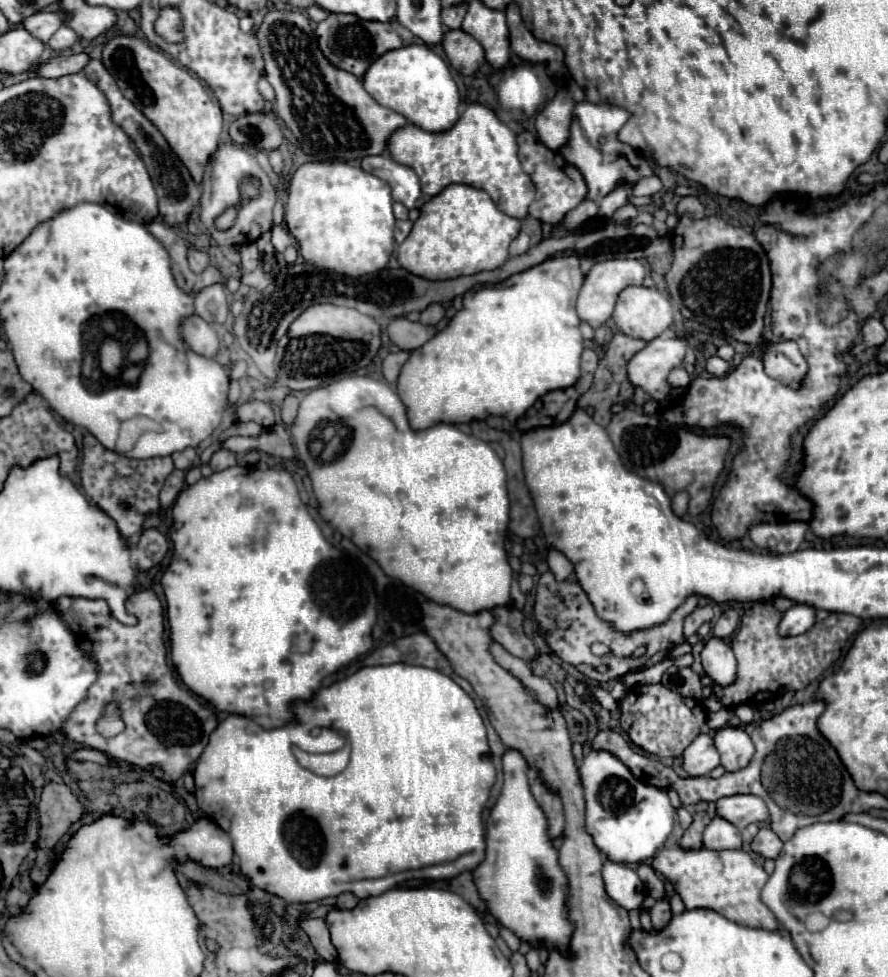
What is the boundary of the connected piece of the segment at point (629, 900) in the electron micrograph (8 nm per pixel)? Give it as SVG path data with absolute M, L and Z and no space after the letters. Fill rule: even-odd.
M605 859L603 863L603 881L609 897L625 909L639 909L645 899L643 881L637 873L625 863L613 863Z

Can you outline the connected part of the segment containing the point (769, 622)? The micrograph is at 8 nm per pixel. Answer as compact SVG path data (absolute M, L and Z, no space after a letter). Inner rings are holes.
M771 601L755 603L741 617L741 627L733 635L731 643L731 649L737 657L737 679L729 687L713 687L713 681L707 675L701 677L701 685L711 687L723 707L753 705L767 701L767 691L775 693L777 689L805 689L843 655L843 649L847 647L849 639L863 625L863 621L855 615L833 613L827 619L815 623L811 631L803 635L781 637L779 621L781 611L777 611Z

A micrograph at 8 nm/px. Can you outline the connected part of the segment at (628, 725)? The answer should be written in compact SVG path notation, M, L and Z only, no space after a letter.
M643 685L625 695L619 703L621 707L621 727L627 731L629 739L643 751L657 757L679 757L685 747L699 735L705 723L703 707L689 707L681 695L659 685Z

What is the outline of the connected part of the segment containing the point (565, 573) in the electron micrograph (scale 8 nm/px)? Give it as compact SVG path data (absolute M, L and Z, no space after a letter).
M553 547L547 549L547 565L555 573L557 581L565 581L575 573L573 563L569 563L569 559L565 555L561 555L561 551L557 551Z

